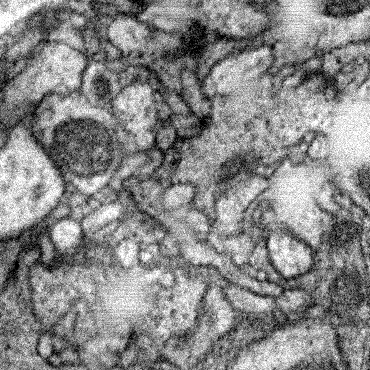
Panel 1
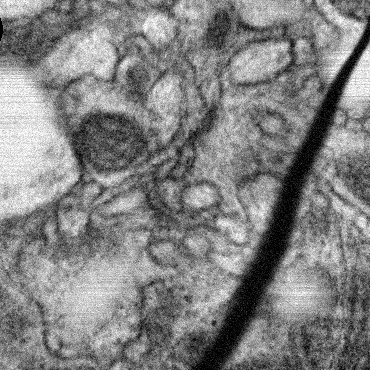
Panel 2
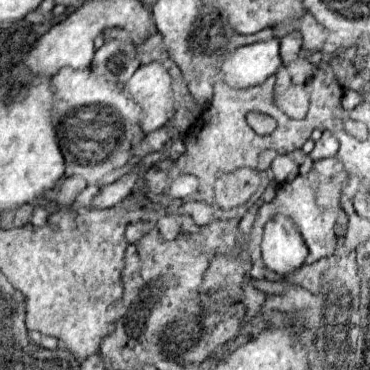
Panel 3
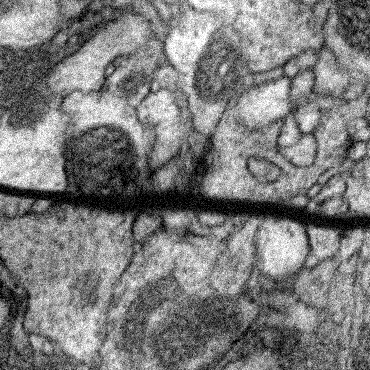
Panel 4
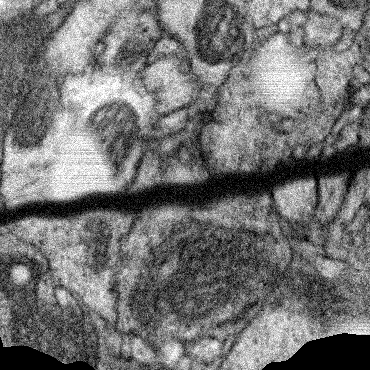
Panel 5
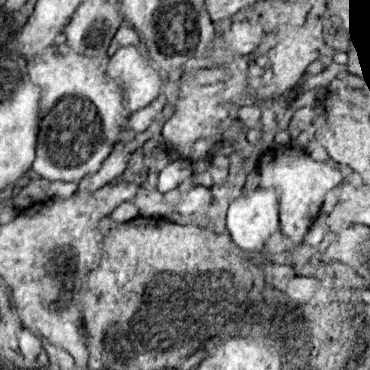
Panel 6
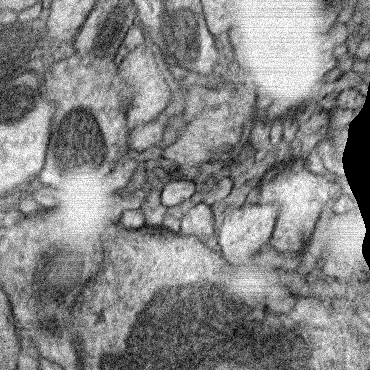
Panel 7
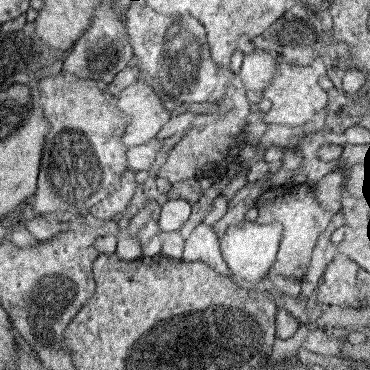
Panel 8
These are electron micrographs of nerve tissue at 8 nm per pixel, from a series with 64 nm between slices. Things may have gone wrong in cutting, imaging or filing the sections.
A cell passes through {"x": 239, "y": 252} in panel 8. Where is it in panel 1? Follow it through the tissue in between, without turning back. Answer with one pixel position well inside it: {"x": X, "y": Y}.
{"x": 292, "y": 260}

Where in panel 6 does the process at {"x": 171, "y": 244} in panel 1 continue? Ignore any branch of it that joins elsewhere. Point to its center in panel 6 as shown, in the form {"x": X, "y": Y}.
{"x": 168, "y": 204}

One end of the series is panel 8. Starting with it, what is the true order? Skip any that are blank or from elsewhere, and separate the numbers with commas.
8, 7, 6, 5, 4, 3, 2, 1

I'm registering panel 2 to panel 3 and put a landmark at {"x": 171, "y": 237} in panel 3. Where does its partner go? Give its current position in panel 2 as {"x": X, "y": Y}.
{"x": 201, "y": 251}

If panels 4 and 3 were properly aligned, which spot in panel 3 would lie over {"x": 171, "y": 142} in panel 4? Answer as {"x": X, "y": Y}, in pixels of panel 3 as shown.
{"x": 166, "y": 108}

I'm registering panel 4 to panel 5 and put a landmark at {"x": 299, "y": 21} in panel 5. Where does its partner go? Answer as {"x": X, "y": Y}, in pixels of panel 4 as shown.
{"x": 310, "y": 62}

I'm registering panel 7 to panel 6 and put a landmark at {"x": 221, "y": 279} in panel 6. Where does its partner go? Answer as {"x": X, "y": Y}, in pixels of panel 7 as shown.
{"x": 212, "y": 297}

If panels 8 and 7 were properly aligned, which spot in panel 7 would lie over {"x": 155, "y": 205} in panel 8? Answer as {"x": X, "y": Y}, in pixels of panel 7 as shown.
{"x": 157, "y": 182}

